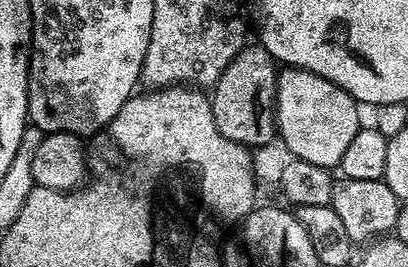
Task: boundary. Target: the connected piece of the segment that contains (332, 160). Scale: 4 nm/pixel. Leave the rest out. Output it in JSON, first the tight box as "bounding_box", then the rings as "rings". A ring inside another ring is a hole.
{"bounding_box":[276,66,362,169],"rings":[[[284,66],[276,73],[276,131],[297,160],[335,169],[362,126],[360,111],[361,105],[346,90],[310,70]]]}

